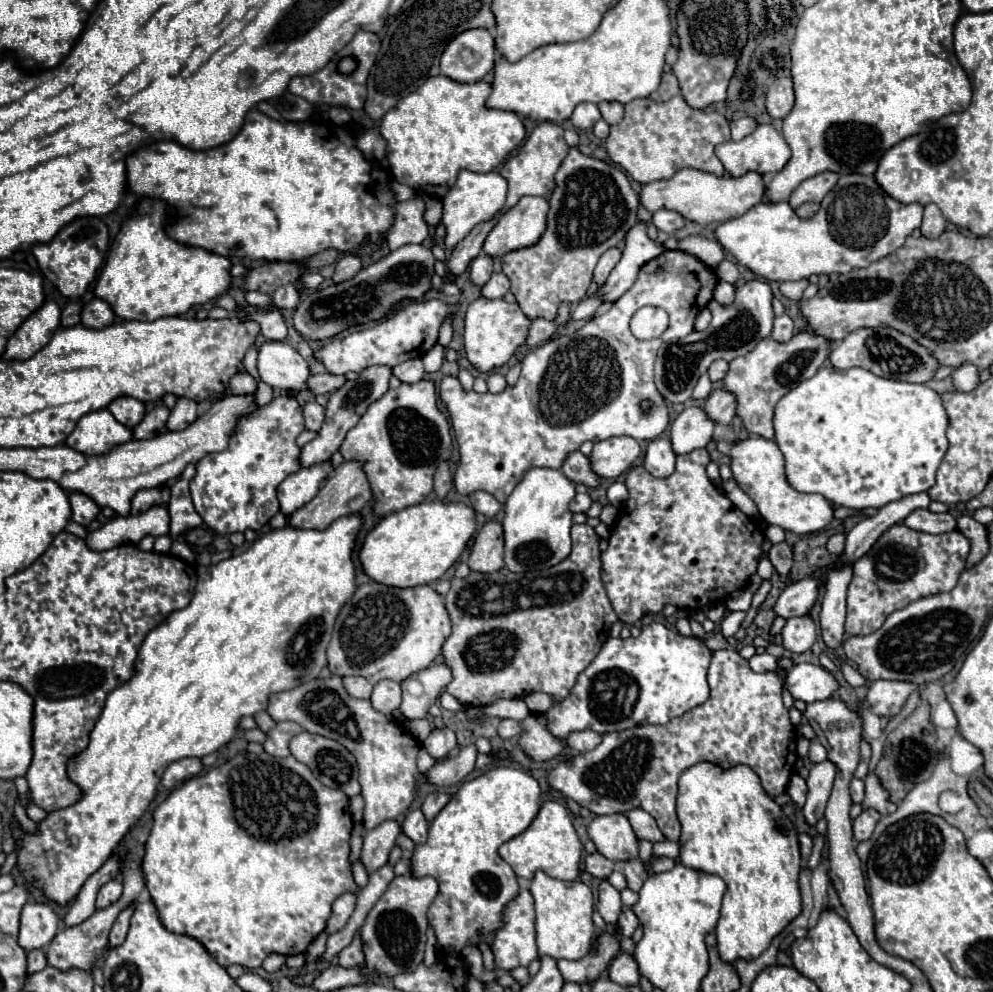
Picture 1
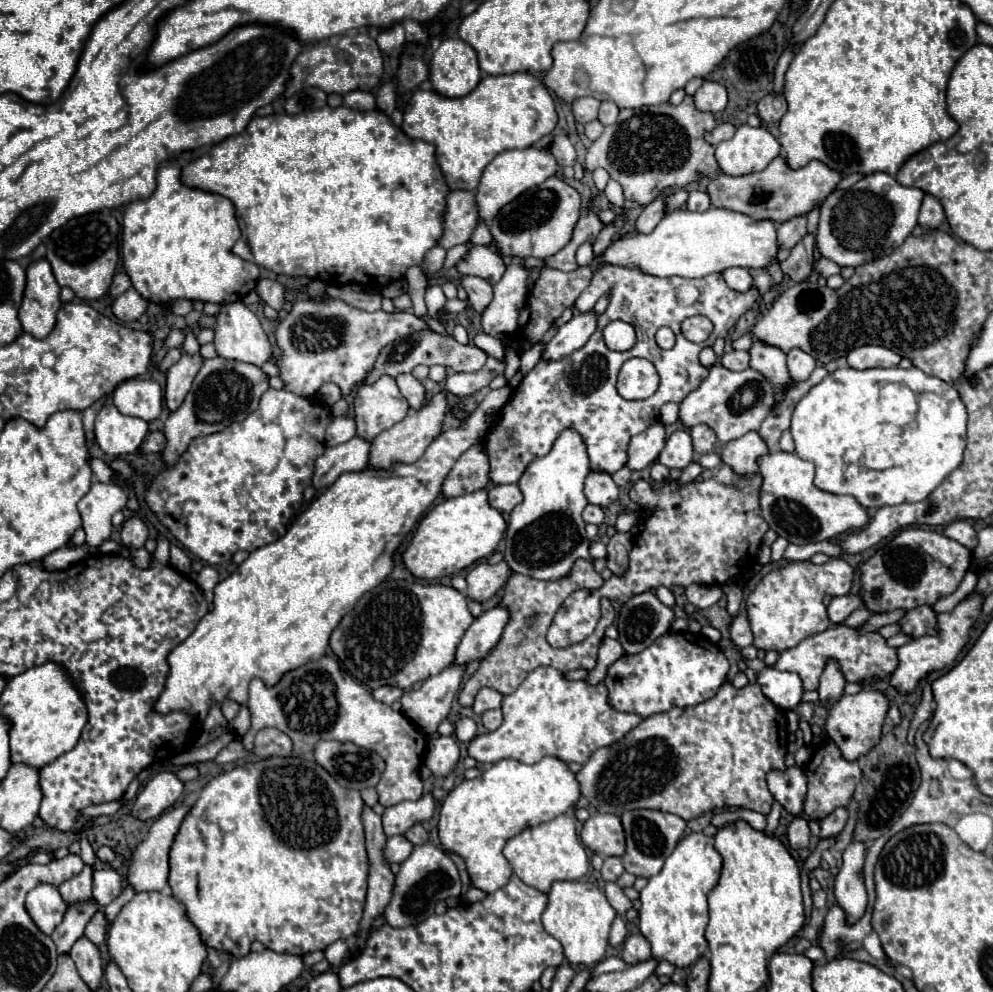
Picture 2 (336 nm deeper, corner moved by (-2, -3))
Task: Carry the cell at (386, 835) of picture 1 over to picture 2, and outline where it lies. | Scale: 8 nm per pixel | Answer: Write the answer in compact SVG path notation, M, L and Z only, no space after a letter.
M424 794L418 800L406 800L396 806L386 808L386 812L382 814L382 824L384 824L386 836L404 834L410 826L430 820L434 814L434 808L436 808L436 804L434 804L432 794Z

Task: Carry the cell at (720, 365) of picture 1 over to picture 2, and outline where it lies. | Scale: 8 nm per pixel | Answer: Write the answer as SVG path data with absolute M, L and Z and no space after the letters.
M734 350L728 352L720 358L720 362L728 368L728 370L746 370L750 366L750 354L744 350Z

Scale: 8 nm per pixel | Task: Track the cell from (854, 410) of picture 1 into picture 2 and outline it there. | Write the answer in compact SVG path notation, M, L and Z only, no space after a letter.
M916 366L904 368L844 368L828 374L796 404L792 436L796 454L816 464L814 484L832 494L854 496L864 508L925 500L940 482L960 466L966 448L966 406L954 386L928 376Z

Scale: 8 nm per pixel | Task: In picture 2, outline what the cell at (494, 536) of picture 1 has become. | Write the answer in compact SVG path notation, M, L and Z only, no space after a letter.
M500 562L496 566L476 564L466 574L468 580L466 596L478 604L484 604L506 584L508 576L510 576L510 568L506 562Z

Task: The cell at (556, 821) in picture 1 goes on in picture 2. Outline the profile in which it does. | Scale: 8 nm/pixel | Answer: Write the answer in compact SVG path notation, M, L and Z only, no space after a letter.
M560 814L554 820L542 822L538 826L524 828L520 834L510 838L504 846L504 856L508 858L514 874L528 886L548 894L552 882L556 880L578 880L588 872L588 856L584 844L576 834L576 818L572 814Z

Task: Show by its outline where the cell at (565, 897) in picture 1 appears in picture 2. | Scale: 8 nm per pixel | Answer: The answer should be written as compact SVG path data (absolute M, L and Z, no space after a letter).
M554 882L548 894L548 906L542 914L544 930L560 940L564 956L570 964L592 966L600 962L608 948L608 932L616 918L616 910L592 882Z

